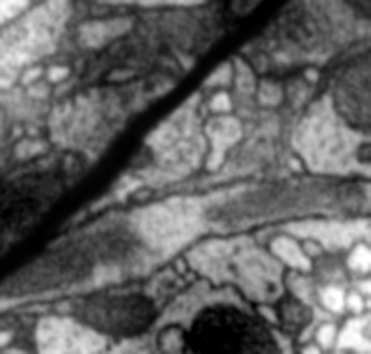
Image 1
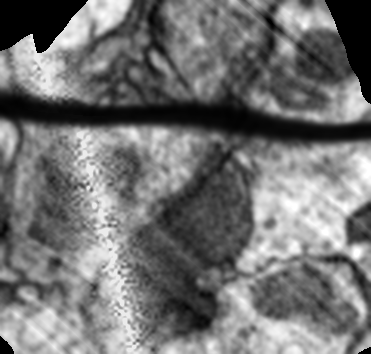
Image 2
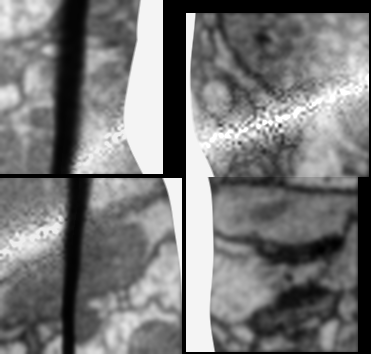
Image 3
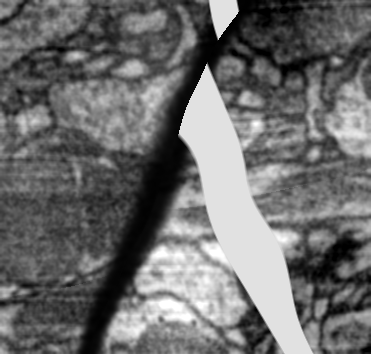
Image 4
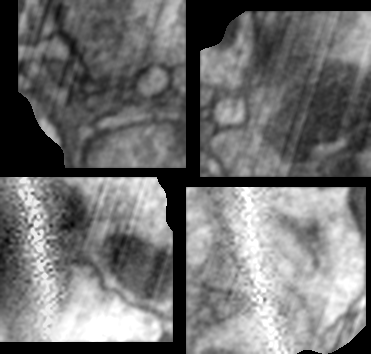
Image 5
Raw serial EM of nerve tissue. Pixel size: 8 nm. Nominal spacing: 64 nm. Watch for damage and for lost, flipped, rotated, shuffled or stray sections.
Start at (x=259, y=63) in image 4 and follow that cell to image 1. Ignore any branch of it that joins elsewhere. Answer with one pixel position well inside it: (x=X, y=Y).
(x=244, y=81)

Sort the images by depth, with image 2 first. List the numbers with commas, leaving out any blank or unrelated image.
2, 5, 3, 4, 1

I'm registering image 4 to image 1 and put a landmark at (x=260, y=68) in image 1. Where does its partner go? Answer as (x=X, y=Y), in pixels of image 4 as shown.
(x=285, y=66)

